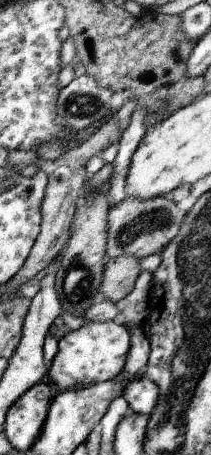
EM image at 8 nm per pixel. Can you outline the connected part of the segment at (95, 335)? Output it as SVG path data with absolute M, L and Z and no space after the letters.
M89 321L58 340L58 351L47 372L47 381L69 390L113 380L123 370L131 348L131 331L114 321Z

